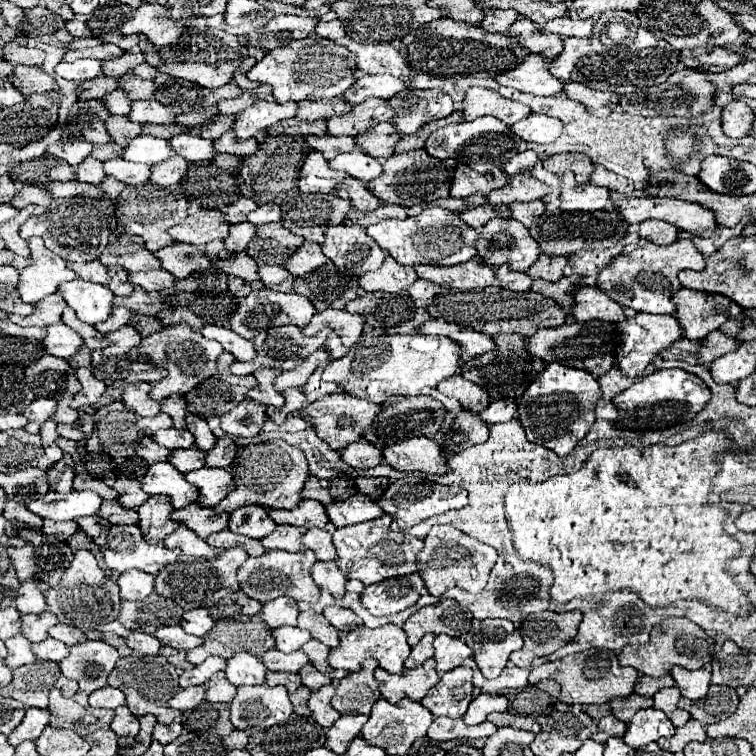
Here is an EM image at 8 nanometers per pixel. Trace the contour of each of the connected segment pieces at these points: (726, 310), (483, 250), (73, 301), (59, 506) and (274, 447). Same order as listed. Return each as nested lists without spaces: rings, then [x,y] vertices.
[[[678,289],[672,293],[672,303],[676,305],[676,319],[682,325],[682,337],[698,341],[710,331],[718,329],[726,319],[738,317],[742,307],[724,295]]]
[[[496,217],[480,229],[476,257],[486,265],[508,265],[512,271],[526,271],[538,255],[538,243],[532,241],[528,229],[516,219]]]
[[[74,279],[64,285],[60,285],[58,293],[68,303],[68,307],[74,309],[76,317],[84,323],[98,323],[106,321],[112,311],[112,291],[106,285]]]
[[[72,491],[60,501],[30,501],[26,507],[42,519],[52,521],[72,521],[84,515],[96,515],[102,499],[92,491]]]
[[[272,439],[266,443],[238,447],[236,457],[232,461],[232,477],[234,477],[234,489],[214,509],[226,511],[226,513],[230,513],[242,505],[294,509],[302,501],[300,491],[308,477],[308,463],[300,449],[288,445],[286,441]]]

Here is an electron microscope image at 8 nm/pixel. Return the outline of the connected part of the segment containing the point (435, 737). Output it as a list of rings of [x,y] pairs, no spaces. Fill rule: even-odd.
[[[438,717],[428,729],[428,737],[432,741],[450,741],[450,739],[478,739],[478,737],[490,737],[496,733],[496,725],[490,721],[484,721],[476,727],[468,727],[462,719],[452,717]]]

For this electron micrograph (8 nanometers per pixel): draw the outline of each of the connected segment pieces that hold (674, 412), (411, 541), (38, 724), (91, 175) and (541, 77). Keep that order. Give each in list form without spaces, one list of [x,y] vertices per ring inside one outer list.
[[[682,369],[654,371],[652,375],[636,381],[632,387],[628,387],[626,391],[622,391],[612,399],[618,411],[614,427],[630,431],[648,431],[648,429],[654,431],[688,423],[708,401],[710,401],[710,389],[696,375],[686,373]]]
[[[380,517],[360,525],[338,527],[332,543],[336,547],[336,565],[346,573],[348,581],[356,579],[364,585],[372,585],[384,579],[402,577],[416,571],[416,555],[424,547],[424,541],[408,533],[394,533],[390,529],[390,517]]]
[[[28,707],[26,709],[26,715],[24,715],[24,721],[20,721],[20,725],[16,725],[16,729],[8,735],[8,743],[12,747],[16,747],[18,743],[30,739],[38,739],[40,733],[44,731],[44,727],[48,725],[48,719],[50,719],[50,711],[48,709],[34,709],[34,707]]]
[[[86,157],[86,161],[76,165],[76,181],[98,185],[102,179],[104,179],[104,169],[102,169],[100,161]]]
[[[528,55],[516,69],[500,73],[494,77],[498,85],[512,87],[522,93],[532,95],[556,95],[562,91],[564,83],[548,73],[548,59],[540,55]]]

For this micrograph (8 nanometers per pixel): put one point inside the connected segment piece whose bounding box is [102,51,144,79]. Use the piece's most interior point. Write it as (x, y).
(117, 67)

